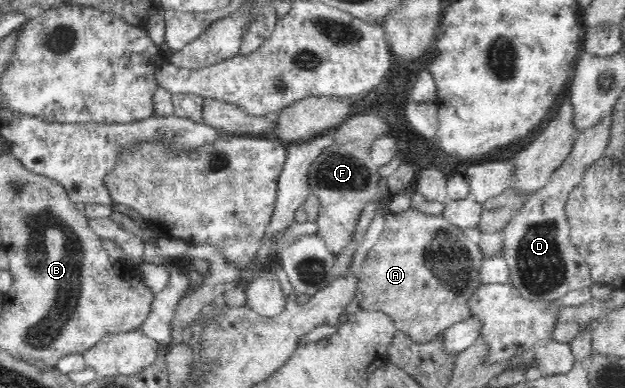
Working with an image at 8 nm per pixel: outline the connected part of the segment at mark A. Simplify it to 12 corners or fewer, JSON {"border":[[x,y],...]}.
{"border":[[386,213],[361,309],[414,343],[470,319],[477,237],[443,214]]}

